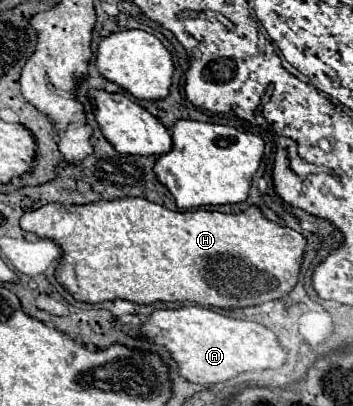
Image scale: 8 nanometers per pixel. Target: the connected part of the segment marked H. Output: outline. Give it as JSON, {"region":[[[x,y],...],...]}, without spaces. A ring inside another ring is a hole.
{"region":[[[123,197],[115,201],[97,201],[87,205],[49,203],[27,211],[21,217],[21,229],[51,239],[61,249],[57,281],[81,303],[101,303],[125,299],[131,303],[197,303],[203,307],[245,307],[275,301],[287,295],[299,277],[299,265],[305,251],[301,233],[265,219],[259,207],[241,213],[219,213],[207,209],[171,211],[141,197]],[[63,265],[73,267],[73,275],[63,275]]]}

